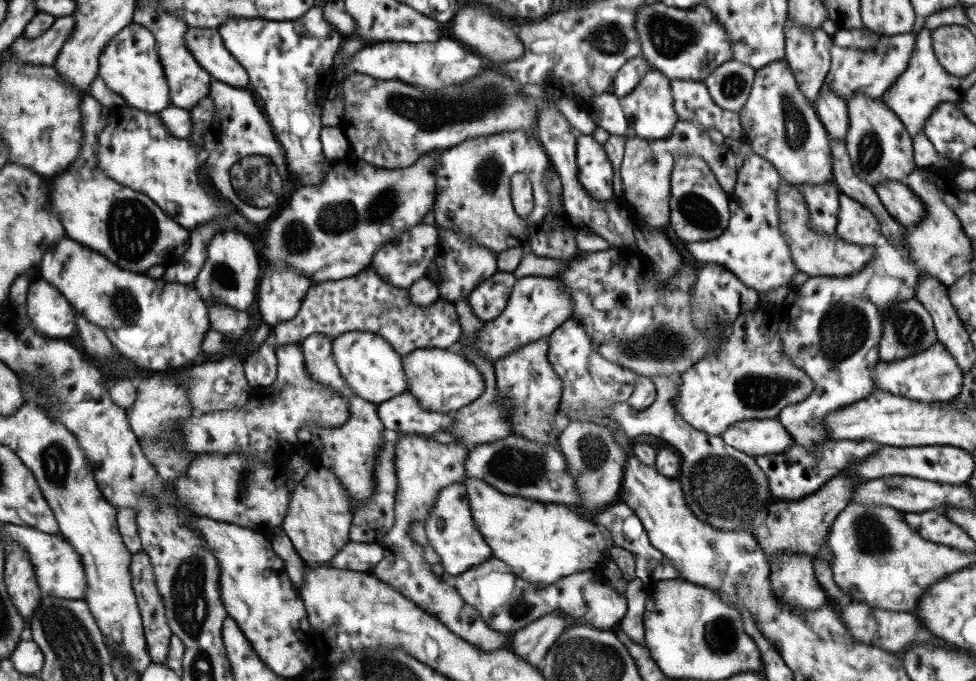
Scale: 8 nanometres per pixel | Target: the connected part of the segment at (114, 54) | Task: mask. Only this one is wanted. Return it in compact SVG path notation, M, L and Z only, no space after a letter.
M131 22L107 42L98 56L97 75L109 90L118 94L127 105L133 108L156 114L163 108L171 106L154 36L150 30L140 24Z

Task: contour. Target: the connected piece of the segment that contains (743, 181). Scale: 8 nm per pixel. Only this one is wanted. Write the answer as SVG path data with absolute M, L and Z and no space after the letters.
M747 154L736 167L736 181L728 193L729 220L727 227L715 239L683 242L685 249L701 265L713 263L729 270L746 288L765 292L785 286L791 289L791 279L797 273L789 248L777 228L777 189L782 178L764 158Z

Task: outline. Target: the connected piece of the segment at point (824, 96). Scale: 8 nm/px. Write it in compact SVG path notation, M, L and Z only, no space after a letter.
M823 82L819 94L813 100L817 118L821 121L828 138L843 140L848 127L846 102Z

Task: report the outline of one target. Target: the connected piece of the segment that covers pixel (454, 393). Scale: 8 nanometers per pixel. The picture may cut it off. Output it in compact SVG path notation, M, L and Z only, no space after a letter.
M416 349L401 357L406 380L406 392L410 392L423 410L439 414L459 410L473 402L484 389L484 382L476 367L455 349Z

